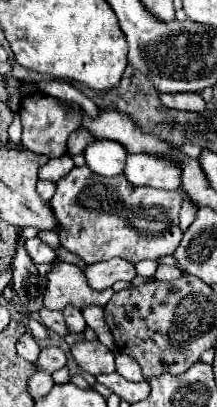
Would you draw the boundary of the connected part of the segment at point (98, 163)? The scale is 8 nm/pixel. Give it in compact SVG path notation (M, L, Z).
M92 141L86 151L84 151L84 157L86 157L86 165L102 175L102 177L114 177L118 173L122 173L122 167L124 167L124 161L126 161L126 147L122 147L120 143L114 143L114 141Z

